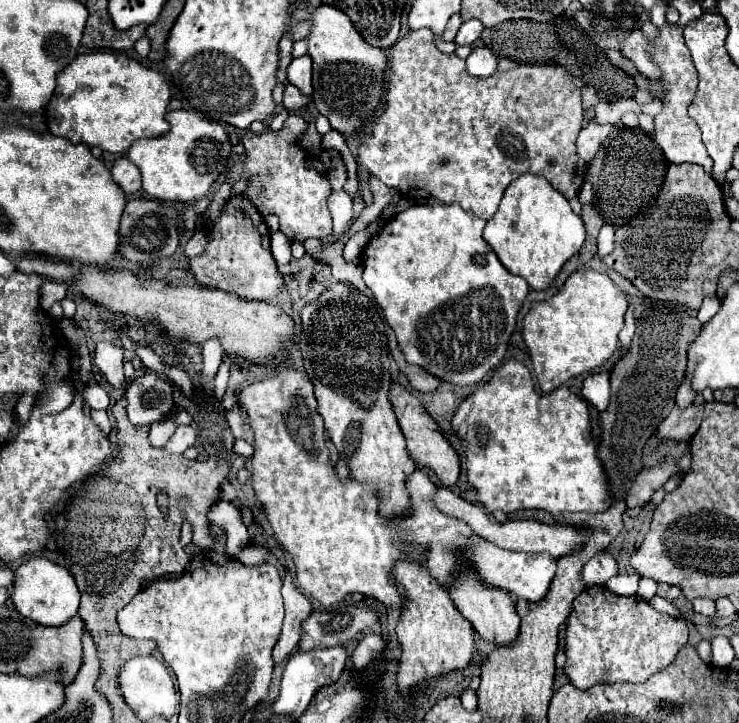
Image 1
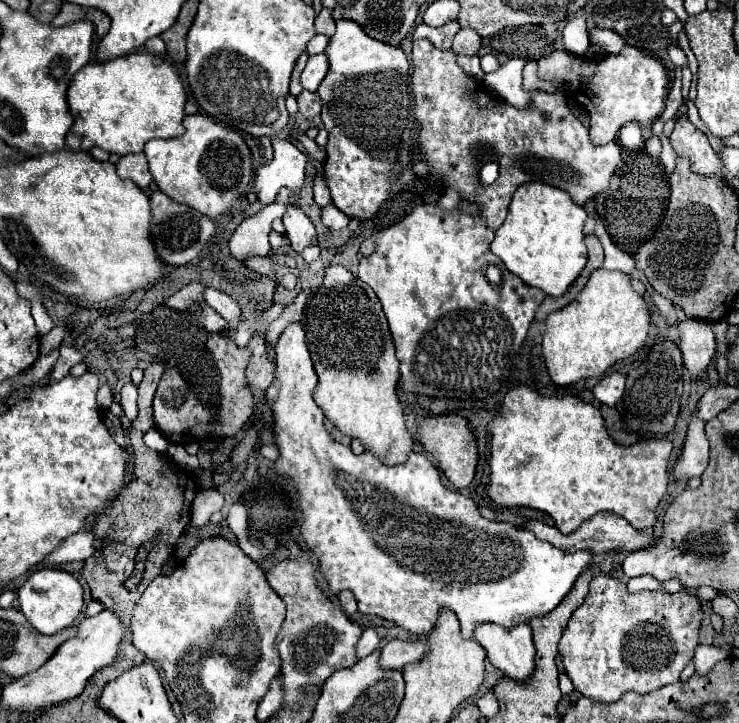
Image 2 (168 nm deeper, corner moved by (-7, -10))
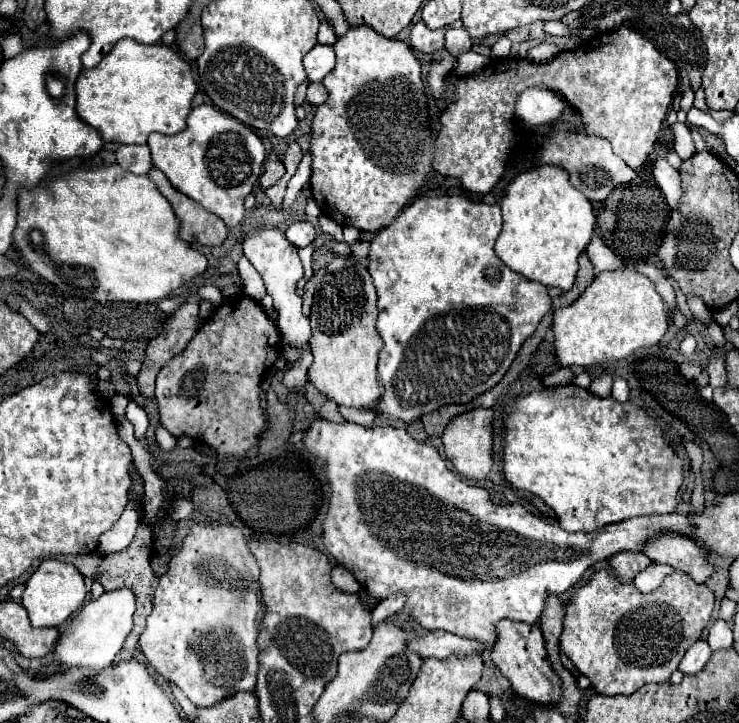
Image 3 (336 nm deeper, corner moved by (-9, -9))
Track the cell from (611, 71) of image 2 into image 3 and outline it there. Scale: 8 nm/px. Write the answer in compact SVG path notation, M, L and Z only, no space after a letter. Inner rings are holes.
M621 27L613 33L599 33L585 41L579 49L561 51L549 63L529 63L527 59L491 59L489 65L471 77L461 77L455 87L453 101L441 115L441 129L435 143L433 171L441 175L453 175L461 179L463 187L477 195L487 195L505 171L511 141L513 141L513 107L517 95L527 87L543 87L563 95L583 117L585 131L595 137L603 137L613 145L615 155L623 157L633 169L641 167L653 153L657 133L667 117L667 111L677 89L677 69L661 55L655 45L643 39L637 31Z

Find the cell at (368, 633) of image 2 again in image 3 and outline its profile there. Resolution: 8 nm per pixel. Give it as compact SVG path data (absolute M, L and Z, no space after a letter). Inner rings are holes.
M391 595L389 599L381 601L379 605L373 607L371 611L371 621L373 621L373 627L377 627L379 623L387 621L391 615L399 613L403 609L403 603L405 603L405 597L403 595Z

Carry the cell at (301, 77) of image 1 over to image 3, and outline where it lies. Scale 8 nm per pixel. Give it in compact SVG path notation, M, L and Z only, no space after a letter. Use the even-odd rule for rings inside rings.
M317 45L311 49L311 53L305 55L303 59L305 71L307 71L307 81L311 83L319 83L323 81L323 77L335 67L335 53L333 47L329 45Z

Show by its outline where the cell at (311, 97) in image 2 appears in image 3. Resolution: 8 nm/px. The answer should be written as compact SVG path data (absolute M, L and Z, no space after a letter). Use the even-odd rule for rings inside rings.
M309 83L305 101L307 101L309 105L313 105L313 107L325 103L325 101L327 101L327 91L325 91L325 87L323 87L321 83Z

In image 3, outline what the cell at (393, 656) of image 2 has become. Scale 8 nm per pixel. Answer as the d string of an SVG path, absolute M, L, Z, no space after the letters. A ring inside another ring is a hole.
M433 631L427 633L425 637L419 639L411 639L407 641L407 649L415 651L417 655L425 657L435 657L435 659L445 659L453 653L475 653L475 651L483 651L483 643L479 641L471 641L471 639L463 639L445 631Z

